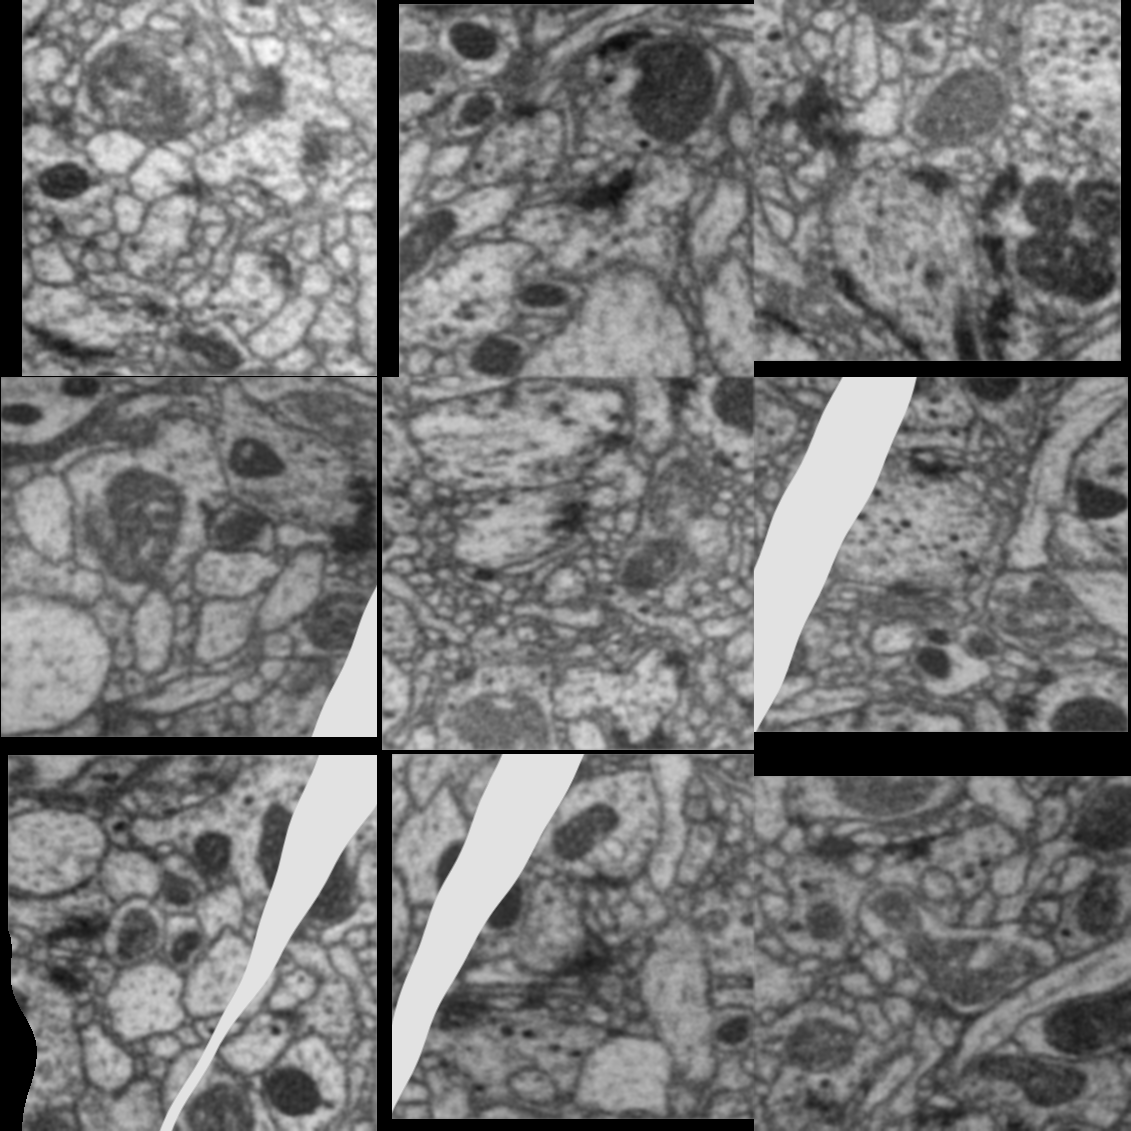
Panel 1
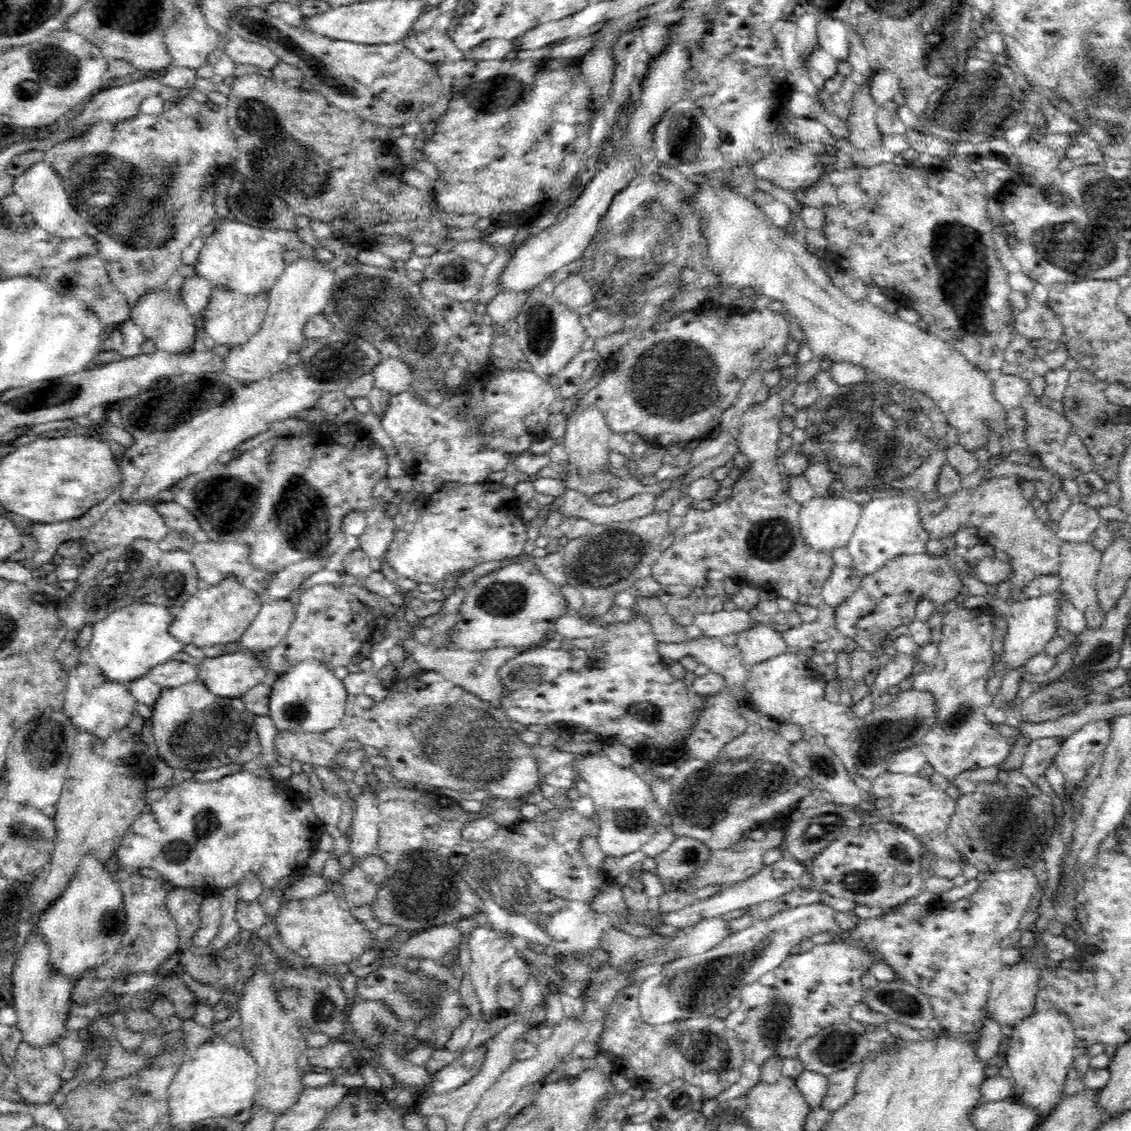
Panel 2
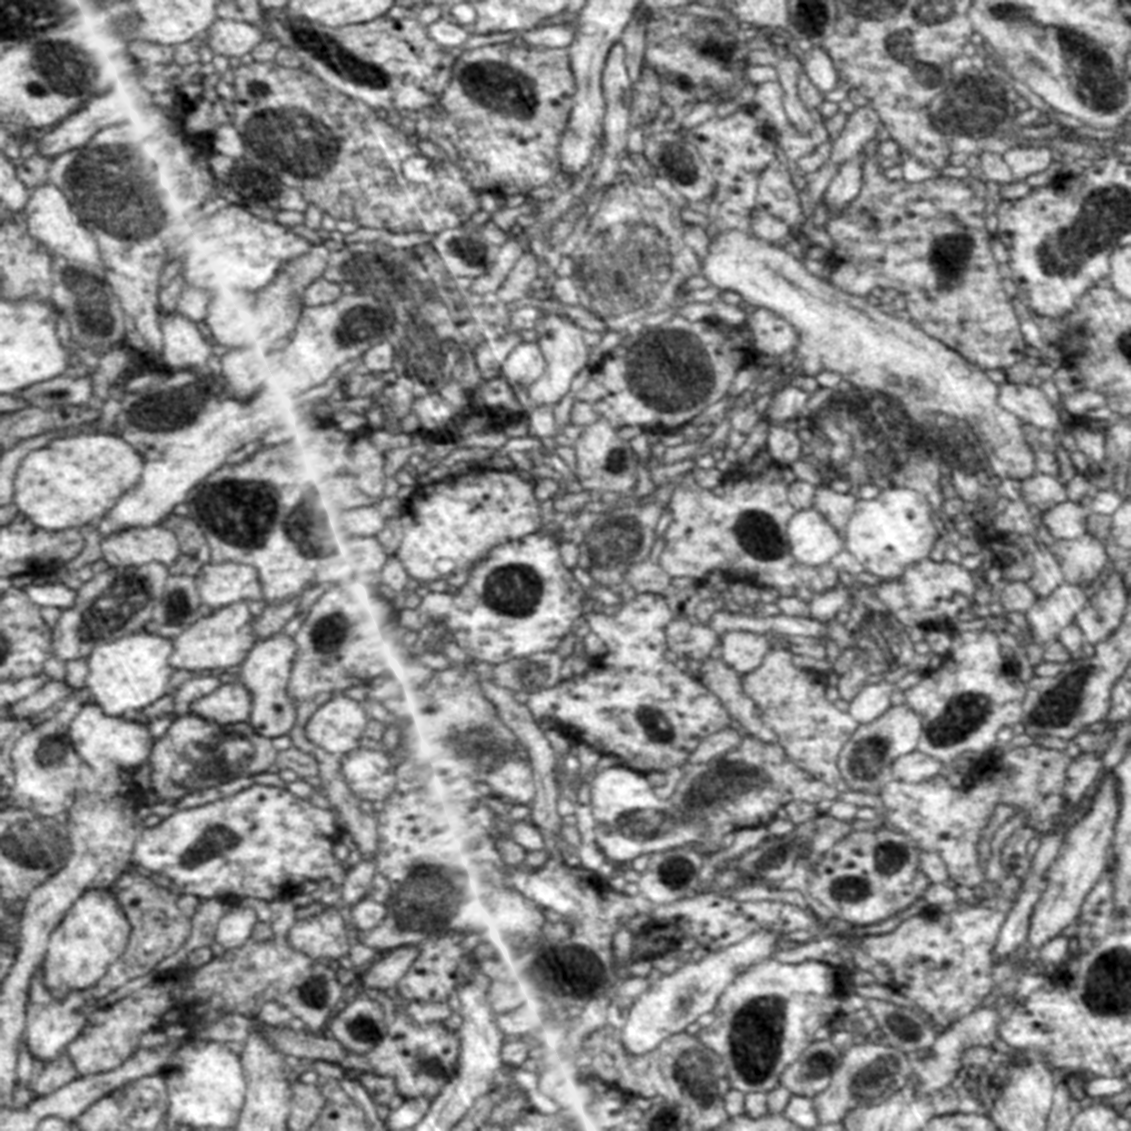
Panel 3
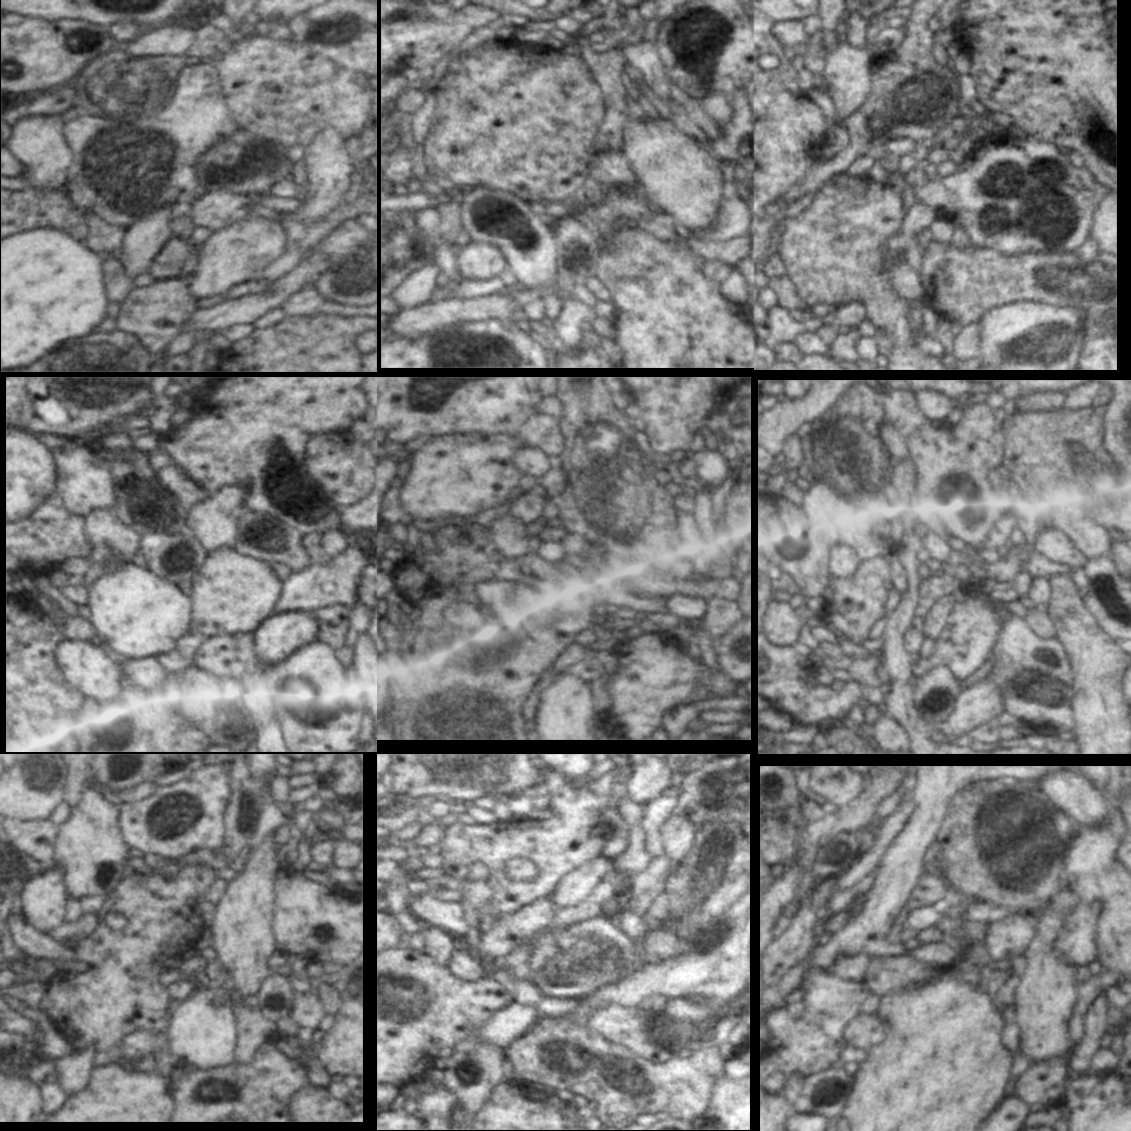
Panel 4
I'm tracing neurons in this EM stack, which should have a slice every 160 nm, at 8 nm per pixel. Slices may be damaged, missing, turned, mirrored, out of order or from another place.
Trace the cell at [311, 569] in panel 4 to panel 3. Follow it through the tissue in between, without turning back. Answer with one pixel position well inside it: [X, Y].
[265, 671]

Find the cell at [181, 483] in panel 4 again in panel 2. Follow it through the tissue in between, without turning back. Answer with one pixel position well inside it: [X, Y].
[178, 519]

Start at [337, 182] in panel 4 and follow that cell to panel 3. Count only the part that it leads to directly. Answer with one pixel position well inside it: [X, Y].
[276, 315]

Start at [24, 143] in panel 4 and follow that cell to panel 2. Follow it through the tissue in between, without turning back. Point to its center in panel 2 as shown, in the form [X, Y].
[41, 188]

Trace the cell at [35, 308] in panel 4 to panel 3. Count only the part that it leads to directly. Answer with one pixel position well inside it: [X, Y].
[4, 345]

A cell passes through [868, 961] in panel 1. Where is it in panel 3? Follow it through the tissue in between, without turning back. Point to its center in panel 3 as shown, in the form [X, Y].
[481, 1042]

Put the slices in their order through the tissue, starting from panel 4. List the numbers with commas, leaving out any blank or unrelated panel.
4, 1, 2, 3

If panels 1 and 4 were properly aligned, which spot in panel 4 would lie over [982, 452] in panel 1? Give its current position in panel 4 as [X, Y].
[590, 24]

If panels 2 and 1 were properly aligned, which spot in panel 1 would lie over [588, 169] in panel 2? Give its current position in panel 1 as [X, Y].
[980, 559]

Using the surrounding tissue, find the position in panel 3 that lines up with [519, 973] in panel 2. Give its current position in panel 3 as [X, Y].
[508, 992]

